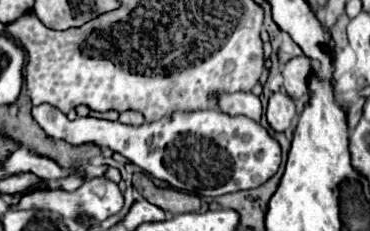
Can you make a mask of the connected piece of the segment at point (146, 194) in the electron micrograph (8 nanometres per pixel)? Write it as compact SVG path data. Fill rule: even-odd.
M133 174L133 186L141 188L141 194L147 202L155 204L165 212L171 212L171 214L199 212L201 200L197 196L191 196L187 192L179 192L173 188L157 188L145 174Z

